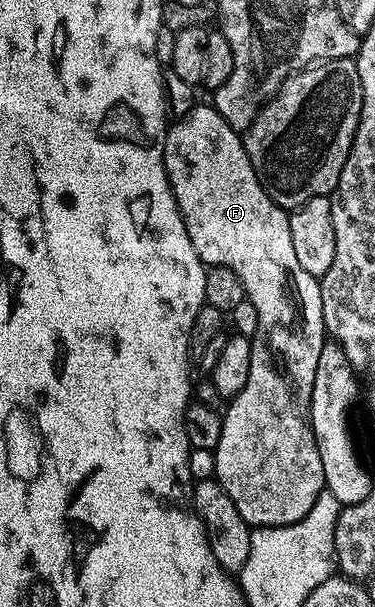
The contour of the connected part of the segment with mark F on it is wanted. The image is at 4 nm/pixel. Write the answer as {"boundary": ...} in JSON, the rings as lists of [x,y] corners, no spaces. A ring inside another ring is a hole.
{"boundary":[[[193,104],[191,111],[185,117],[179,118],[169,128],[168,134],[164,137],[164,170],[168,176],[168,182],[172,188],[172,194],[176,200],[176,206],[180,209],[180,214],[184,220],[186,231],[190,235],[190,243],[194,251],[199,255],[205,266],[221,265],[230,267],[238,279],[242,279],[244,296],[250,303],[254,303],[254,311],[258,311],[258,331],[250,338],[252,342],[252,354],[250,355],[250,379],[246,379],[246,387],[238,391],[238,395],[227,402],[223,410],[223,421],[221,423],[221,438],[214,450],[216,454],[216,475],[214,480],[234,499],[234,507],[238,507],[238,515],[246,519],[249,527],[259,527],[262,525],[293,525],[298,523],[312,510],[314,503],[320,493],[325,492],[324,472],[322,471],[322,455],[316,446],[316,436],[312,430],[312,396],[314,395],[314,375],[318,371],[318,355],[322,355],[322,347],[326,340],[326,330],[322,319],[322,291],[318,278],[310,275],[310,271],[305,271],[298,264],[298,259],[294,252],[294,242],[290,239],[290,223],[288,213],[281,205],[275,205],[270,199],[270,195],[262,187],[254,167],[244,150],[244,143],[241,134],[218,115],[218,111],[211,104]]]}

